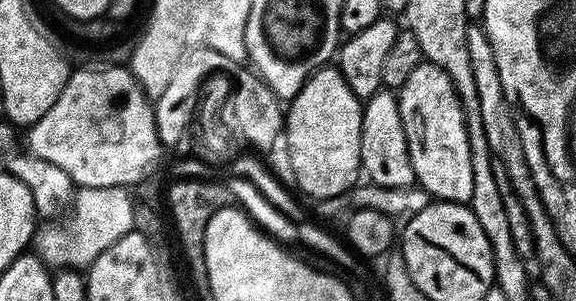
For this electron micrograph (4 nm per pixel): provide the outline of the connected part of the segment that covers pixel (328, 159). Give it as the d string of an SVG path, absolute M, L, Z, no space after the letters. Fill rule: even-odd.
M316 70L288 103L283 118L283 142L289 145L292 181L295 186L297 181L296 189L302 195L310 194L313 200L342 197L359 178L357 135L360 132L359 99L351 92L347 80L341 78L340 70Z

